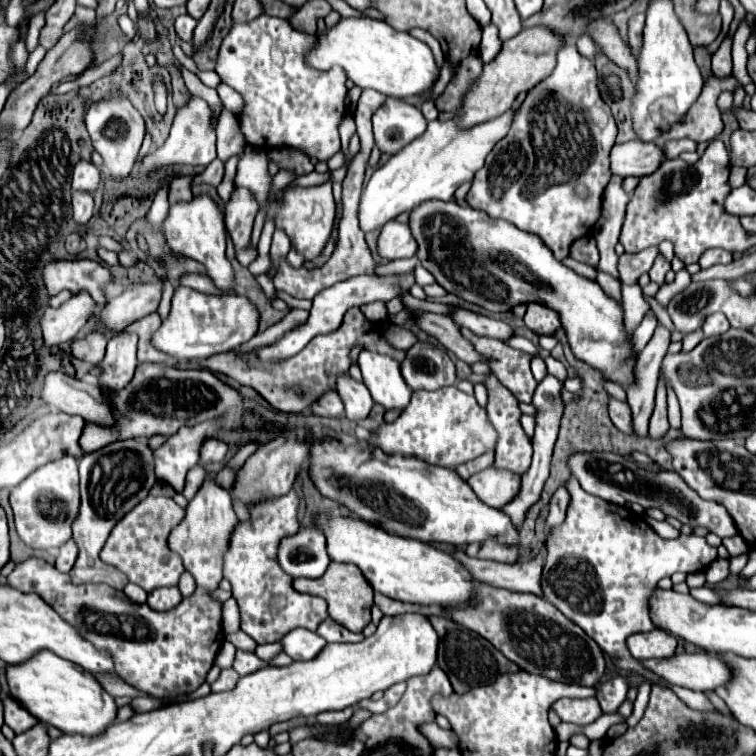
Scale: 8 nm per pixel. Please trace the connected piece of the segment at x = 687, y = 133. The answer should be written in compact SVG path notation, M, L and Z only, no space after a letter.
M710 75L710 79L704 83L702 93L698 101L690 107L690 111L684 115L684 121L674 123L666 133L662 133L664 141L670 139L692 139L696 143L702 141L712 141L716 135L722 133L722 115L720 109L716 107L716 99L722 91L736 91L738 79L734 75L726 79L718 79Z

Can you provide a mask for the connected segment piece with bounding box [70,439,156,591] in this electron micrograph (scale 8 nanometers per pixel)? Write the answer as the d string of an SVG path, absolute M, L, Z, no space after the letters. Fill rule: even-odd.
M124 439L114 441L94 453L88 453L80 461L80 515L78 521L74 521L74 541L78 545L78 559L74 569L70 571L70 577L74 583L106 583L118 591L126 587L126 577L116 567L110 567L100 561L98 553L102 545L106 543L106 537L110 535L112 527L134 507L138 501L142 501L150 487L156 483L154 477L154 457L152 449L146 443L140 443L136 439Z

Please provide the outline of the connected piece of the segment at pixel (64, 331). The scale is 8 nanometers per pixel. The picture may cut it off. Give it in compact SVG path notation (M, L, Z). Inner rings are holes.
M86 293L74 295L68 303L58 309L46 309L40 319L42 339L48 347L72 341L78 331L86 325L88 317L96 313L96 305Z

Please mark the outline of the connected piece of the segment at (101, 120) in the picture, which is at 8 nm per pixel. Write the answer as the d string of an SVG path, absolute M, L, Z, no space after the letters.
M116 97L116 99L110 99L110 101L100 101L100 103L96 103L88 109L86 127L88 127L90 139L92 139L92 147L102 155L104 173L110 175L116 181L128 177L136 159L138 159L138 151L140 151L142 139L146 135L144 119L134 109L134 105L124 97Z

